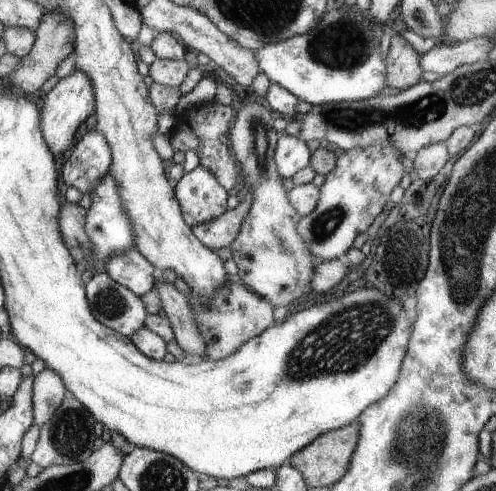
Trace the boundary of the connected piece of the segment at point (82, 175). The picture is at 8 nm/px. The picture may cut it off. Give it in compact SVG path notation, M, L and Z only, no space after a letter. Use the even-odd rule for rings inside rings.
M90 130L72 147L72 154L64 162L60 176L66 187L90 194L111 172L113 164L111 145L107 138L99 130Z

